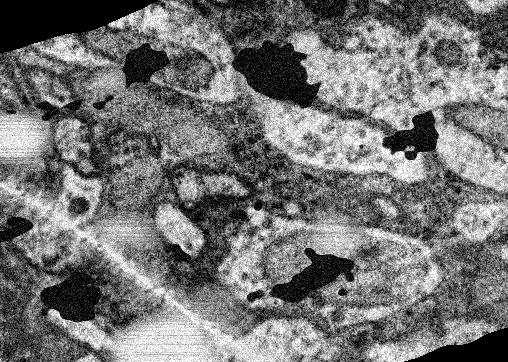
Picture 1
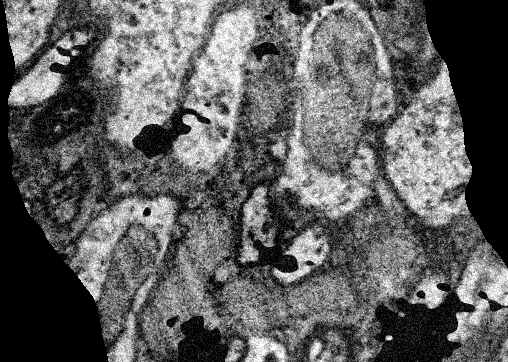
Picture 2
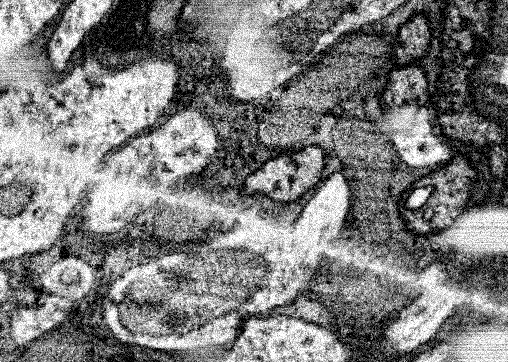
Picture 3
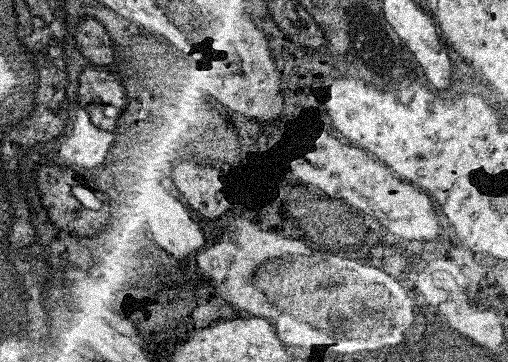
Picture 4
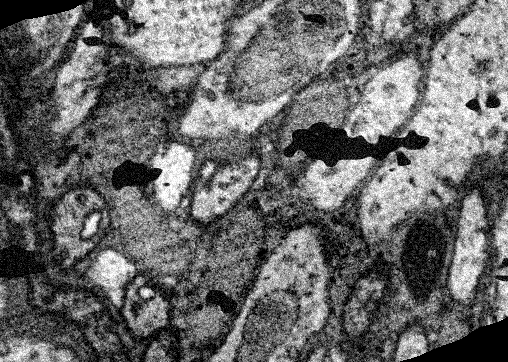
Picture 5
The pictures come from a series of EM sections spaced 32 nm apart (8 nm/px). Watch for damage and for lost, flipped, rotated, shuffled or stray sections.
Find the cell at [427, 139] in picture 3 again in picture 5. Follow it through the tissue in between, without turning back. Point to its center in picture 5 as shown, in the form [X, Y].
[110, 272]

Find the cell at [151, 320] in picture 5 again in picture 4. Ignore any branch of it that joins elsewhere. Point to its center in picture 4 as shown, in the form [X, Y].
[96, 86]

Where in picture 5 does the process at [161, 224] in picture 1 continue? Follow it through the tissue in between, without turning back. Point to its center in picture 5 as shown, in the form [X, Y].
[171, 163]

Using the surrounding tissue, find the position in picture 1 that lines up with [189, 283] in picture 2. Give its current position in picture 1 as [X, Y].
[157, 122]

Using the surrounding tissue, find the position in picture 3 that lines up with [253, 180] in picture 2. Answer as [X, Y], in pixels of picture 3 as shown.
[244, 177]

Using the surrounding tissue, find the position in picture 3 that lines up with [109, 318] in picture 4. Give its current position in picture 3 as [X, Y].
[400, 317]

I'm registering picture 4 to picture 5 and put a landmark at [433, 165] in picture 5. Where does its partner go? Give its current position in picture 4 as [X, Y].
[421, 133]

